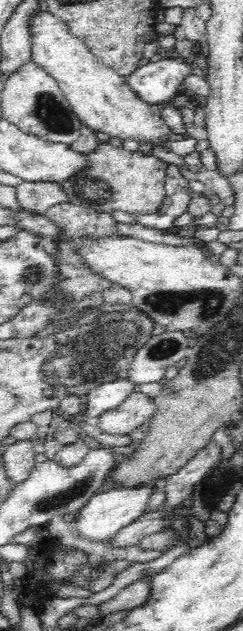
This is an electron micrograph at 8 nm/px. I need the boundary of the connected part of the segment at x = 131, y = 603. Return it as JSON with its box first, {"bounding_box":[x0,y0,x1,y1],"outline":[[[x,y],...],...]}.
{"bounding_box":[98,579,152,615],"outline":[[[138,579],[127,585],[115,595],[113,598],[98,605],[98,611],[102,615],[114,613],[120,610],[132,610],[142,605],[146,605],[146,601],[152,595],[152,586],[150,582]]]}

